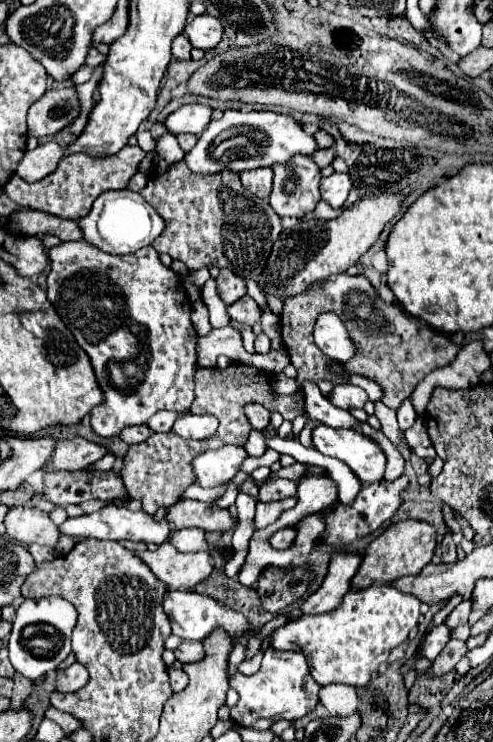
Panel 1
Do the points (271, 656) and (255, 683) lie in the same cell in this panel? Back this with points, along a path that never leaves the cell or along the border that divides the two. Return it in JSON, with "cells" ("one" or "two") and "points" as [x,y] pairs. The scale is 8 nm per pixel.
{"cells":"one","points":[[265,670]]}

